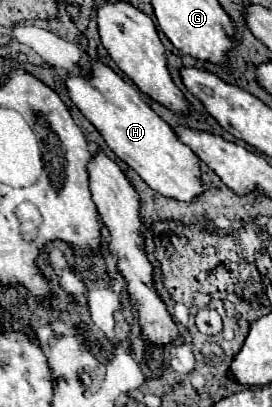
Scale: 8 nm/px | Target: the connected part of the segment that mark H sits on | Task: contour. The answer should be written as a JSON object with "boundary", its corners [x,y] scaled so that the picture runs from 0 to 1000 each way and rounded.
{"boundary":[[[342,152],[335,187],[246,192],[246,221],[268,256],[364,319],[408,373],[489,413],[577,477],[702,496],[754,472],[732,388],[651,339],[636,314],[533,256],[518,226],[489,206],[467,206],[386,157]]]}

